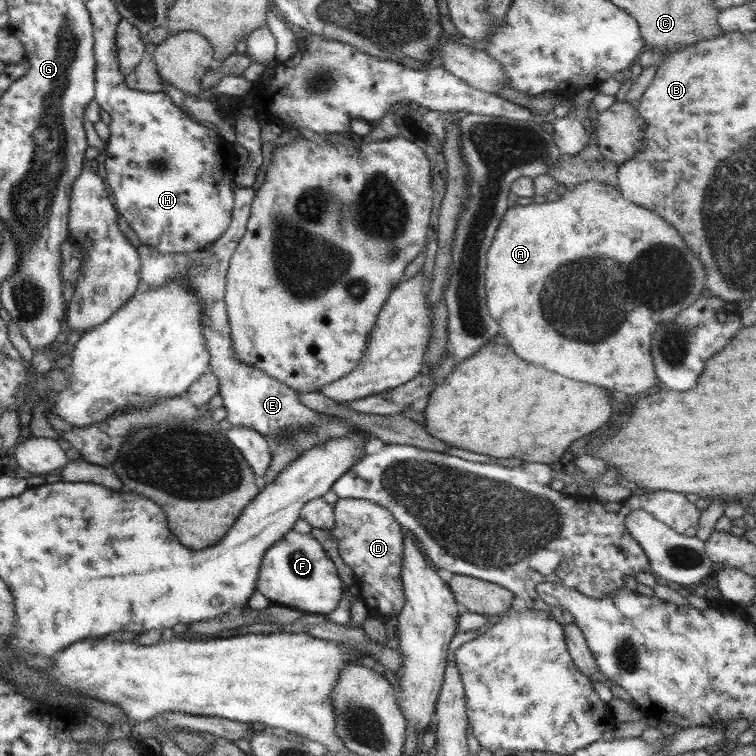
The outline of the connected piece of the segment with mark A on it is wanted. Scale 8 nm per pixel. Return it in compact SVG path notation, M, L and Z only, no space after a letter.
M599 181L579 183L566 190L563 196L556 201L545 203L530 203L527 205L514 204L505 210L500 223L495 229L495 234L486 252L486 267L484 270L484 291L488 315L498 324L499 334L508 342L512 351L525 362L533 366L539 364L547 370L555 372L564 378L595 385L607 392L618 394L644 395L657 389L659 384L653 372L651 360L651 339L654 330L660 324L675 318L684 308L691 306L699 297L707 295L704 286L706 270L703 263L693 254L677 234L676 230L663 221L662 218L644 209L634 202L628 201L620 193L618 187L612 187Z

